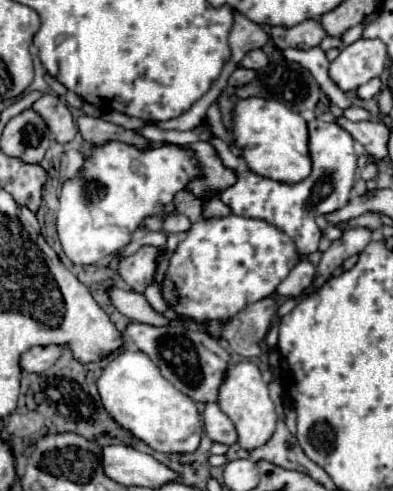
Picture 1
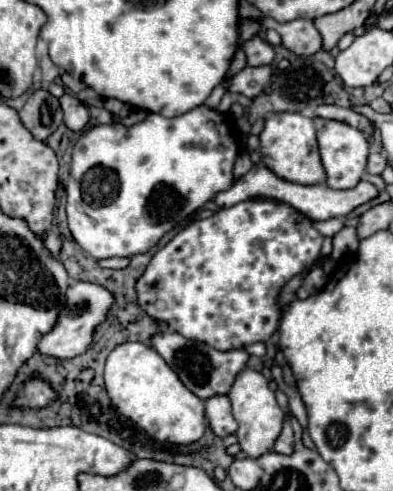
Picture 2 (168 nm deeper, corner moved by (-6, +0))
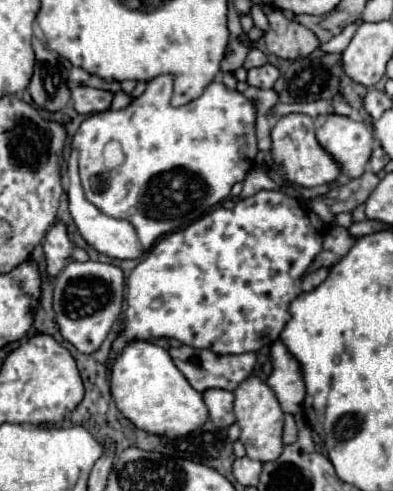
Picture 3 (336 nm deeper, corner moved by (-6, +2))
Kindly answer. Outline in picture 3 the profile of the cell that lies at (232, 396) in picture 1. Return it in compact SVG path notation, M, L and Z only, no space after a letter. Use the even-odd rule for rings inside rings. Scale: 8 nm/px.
M249 376L235 388L235 418L241 426L241 442L247 450L247 456L251 460L259 462L271 462L283 452L283 410L279 406L279 400L275 398L273 390L257 376Z

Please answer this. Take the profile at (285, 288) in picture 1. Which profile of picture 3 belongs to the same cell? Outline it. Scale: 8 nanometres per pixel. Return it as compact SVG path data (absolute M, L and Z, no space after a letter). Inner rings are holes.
M319 268L319 270L311 272L311 274L303 280L303 292L311 292L313 288L317 288L317 286L327 278L327 274L329 274L327 268Z

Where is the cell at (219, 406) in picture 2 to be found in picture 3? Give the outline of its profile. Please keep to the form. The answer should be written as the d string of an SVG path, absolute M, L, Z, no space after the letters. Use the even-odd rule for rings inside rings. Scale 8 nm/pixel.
M205 390L203 400L209 408L209 418L217 428L229 428L235 422L233 394L227 390Z

